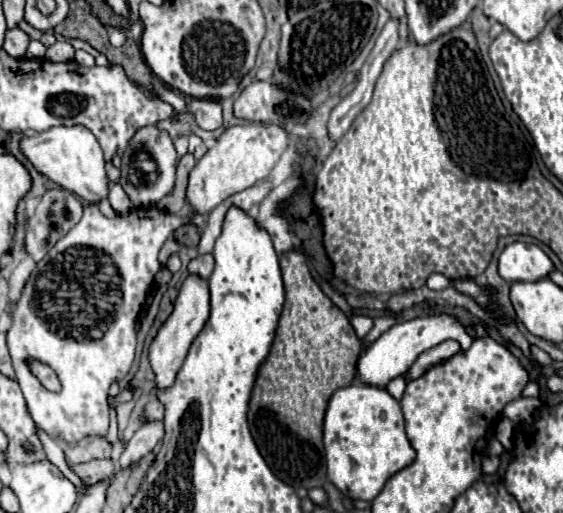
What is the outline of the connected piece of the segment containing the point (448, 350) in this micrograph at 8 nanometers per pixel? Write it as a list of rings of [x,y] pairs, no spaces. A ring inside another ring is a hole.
[[[450,339],[450,341],[442,341],[440,345],[424,351],[424,353],[414,361],[414,365],[410,367],[406,381],[420,377],[420,373],[424,373],[424,369],[428,369],[428,367],[432,367],[432,365],[436,365],[436,363],[440,363],[440,361],[446,361],[448,357],[452,357],[454,353],[458,353],[458,349],[460,349],[458,341],[452,341],[452,339]]]

